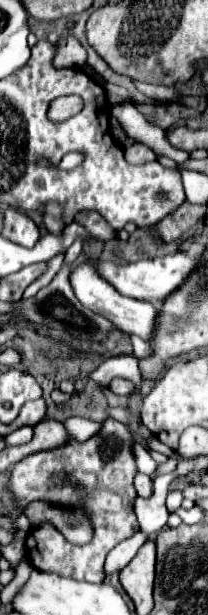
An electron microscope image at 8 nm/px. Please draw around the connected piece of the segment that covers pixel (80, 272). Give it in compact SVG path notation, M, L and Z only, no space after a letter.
M88 264L76 266L76 270L70 274L70 286L72 286L74 296L80 300L82 306L86 306L92 312L112 320L120 330L124 330L128 334L136 334L136 336L140 336L146 342L152 338L158 310L150 302L142 302L142 300L134 300L134 298L122 296L114 286L110 286L106 280L102 280L98 276L98 272L94 272L94 268L88 266Z

